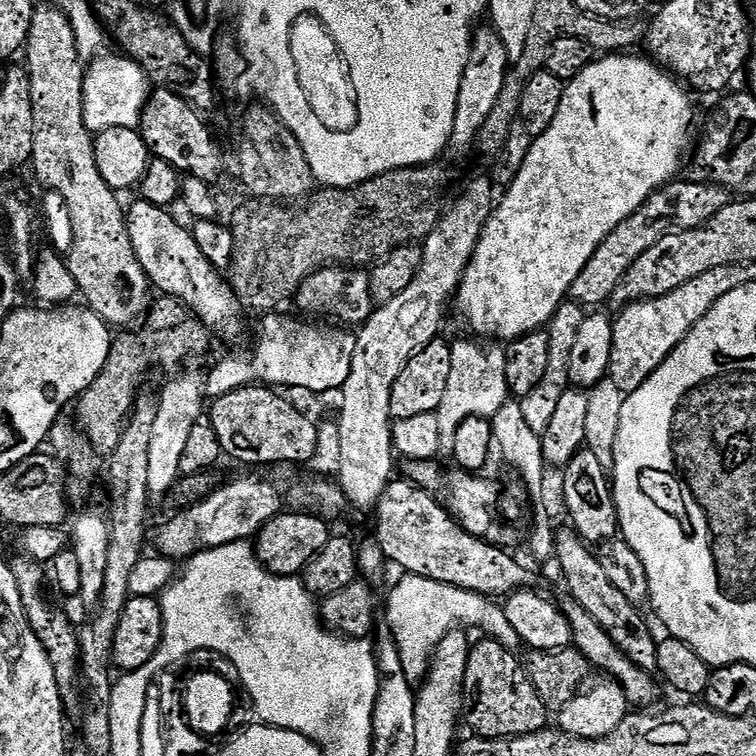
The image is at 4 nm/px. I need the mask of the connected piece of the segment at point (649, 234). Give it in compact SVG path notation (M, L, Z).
M677 178L665 188L656 191L638 211L630 214L630 218L626 218L626 222L622 222L622 226L615 228L604 239L598 250L594 250L590 262L586 262L582 274L578 274L578 278L574 278L572 283L570 296L575 303L585 306L607 305L620 280L630 270L630 266L664 237L665 230L685 232L702 226L710 222L710 218L714 218L714 214L718 214L718 210L722 210L730 202L730 194L724 188L685 180Z

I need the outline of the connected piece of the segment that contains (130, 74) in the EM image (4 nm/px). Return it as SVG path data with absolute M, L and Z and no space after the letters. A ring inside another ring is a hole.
M122 54L117 55L117 60L104 55L97 55L84 73L84 121L88 131L95 134L115 128L139 129L150 95L148 75L142 66Z

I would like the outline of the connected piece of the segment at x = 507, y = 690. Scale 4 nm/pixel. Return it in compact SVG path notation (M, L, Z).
M484 638L481 644L473 643L468 650L468 661L466 662L466 678L464 679L464 707L466 720L473 728L477 737L485 740L503 740L506 736L525 736L534 734L538 730L549 727L550 710L538 698L538 690L528 677L527 667L522 663L521 657L516 654L506 654L499 639Z

